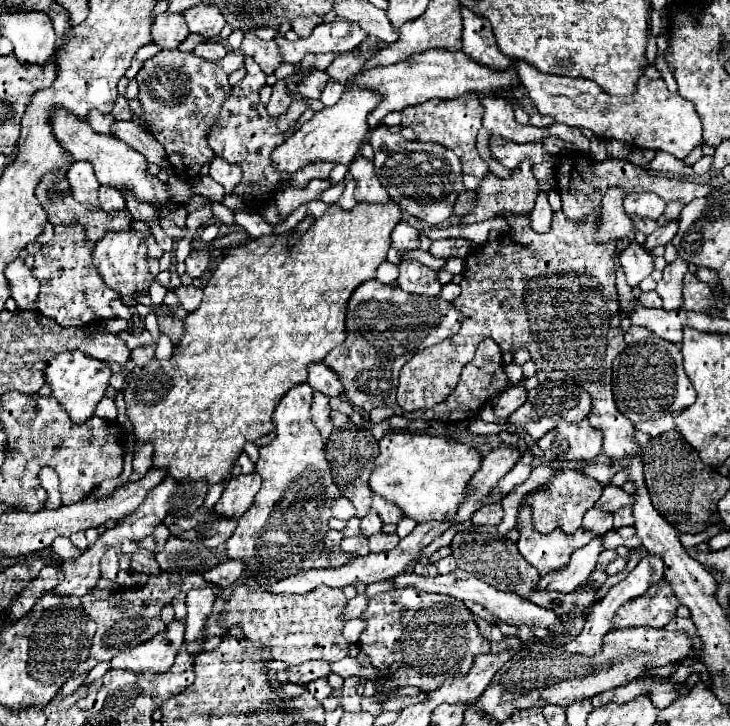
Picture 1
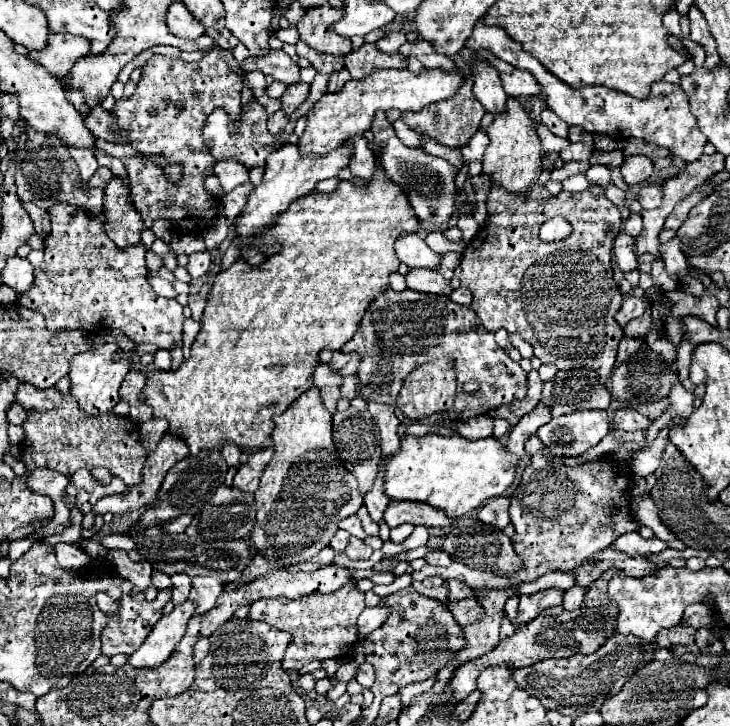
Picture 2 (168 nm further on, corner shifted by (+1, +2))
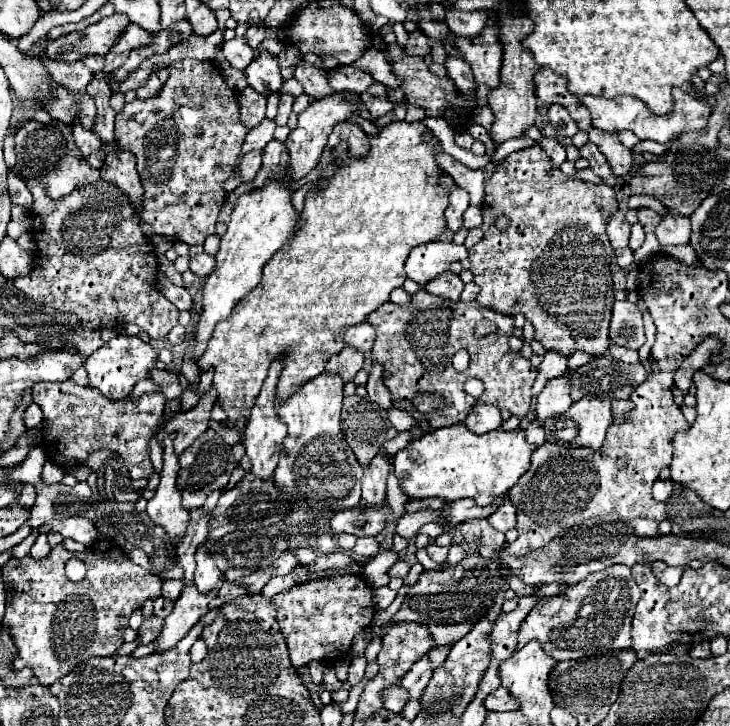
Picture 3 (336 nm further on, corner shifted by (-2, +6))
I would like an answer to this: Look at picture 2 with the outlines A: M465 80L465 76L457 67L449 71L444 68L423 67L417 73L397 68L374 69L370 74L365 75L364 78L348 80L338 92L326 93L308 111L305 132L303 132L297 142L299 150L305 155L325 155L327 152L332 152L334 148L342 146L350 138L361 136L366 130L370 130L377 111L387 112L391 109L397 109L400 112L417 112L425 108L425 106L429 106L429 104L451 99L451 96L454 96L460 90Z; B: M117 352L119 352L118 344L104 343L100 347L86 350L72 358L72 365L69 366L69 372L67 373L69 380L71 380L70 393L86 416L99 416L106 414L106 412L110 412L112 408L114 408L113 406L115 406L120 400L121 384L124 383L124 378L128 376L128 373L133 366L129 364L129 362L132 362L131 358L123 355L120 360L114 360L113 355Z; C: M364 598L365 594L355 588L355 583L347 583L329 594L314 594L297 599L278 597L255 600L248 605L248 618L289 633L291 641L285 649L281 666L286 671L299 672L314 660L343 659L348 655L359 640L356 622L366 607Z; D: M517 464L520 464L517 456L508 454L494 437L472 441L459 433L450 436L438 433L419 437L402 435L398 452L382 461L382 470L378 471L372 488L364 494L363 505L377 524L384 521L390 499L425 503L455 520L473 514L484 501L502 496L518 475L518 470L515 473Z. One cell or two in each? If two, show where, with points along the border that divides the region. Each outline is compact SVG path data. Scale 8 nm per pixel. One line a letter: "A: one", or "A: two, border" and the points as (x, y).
A: one
B: one
C: one
D: two, border (382, 469), (383, 492), (389, 499)

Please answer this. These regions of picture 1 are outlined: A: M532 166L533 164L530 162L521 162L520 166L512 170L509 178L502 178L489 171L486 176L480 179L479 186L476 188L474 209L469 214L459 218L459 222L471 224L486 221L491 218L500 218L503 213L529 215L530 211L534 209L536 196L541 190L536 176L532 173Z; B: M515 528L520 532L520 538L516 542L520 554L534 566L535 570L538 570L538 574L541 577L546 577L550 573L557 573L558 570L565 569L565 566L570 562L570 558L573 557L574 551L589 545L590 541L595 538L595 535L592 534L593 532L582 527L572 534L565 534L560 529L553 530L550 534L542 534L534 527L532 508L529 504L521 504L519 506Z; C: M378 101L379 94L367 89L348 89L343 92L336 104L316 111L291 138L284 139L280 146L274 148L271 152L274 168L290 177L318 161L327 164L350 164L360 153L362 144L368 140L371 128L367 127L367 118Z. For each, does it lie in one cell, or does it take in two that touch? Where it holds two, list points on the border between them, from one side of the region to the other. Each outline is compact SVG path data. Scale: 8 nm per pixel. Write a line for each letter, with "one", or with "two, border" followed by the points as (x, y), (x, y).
A: one
B: one
C: one

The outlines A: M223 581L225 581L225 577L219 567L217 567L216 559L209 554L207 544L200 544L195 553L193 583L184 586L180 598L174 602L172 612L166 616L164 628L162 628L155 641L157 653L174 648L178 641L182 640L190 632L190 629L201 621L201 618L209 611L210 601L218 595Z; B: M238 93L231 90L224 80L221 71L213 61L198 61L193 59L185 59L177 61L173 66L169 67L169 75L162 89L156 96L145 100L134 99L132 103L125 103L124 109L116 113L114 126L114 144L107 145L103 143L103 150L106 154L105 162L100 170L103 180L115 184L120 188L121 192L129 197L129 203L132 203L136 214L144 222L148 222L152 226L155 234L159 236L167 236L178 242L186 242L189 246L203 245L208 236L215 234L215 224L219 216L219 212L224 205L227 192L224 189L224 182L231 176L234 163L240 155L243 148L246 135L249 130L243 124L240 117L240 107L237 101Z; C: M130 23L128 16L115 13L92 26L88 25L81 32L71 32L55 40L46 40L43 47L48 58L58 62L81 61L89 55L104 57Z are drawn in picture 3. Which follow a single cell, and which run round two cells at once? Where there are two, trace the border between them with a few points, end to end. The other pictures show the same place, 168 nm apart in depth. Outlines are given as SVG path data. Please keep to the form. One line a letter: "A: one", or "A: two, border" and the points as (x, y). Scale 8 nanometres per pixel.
A: two, border (222, 575), (209, 591), (201, 591), (192, 583)
B: two, border (114, 144), (129, 150), (136, 158), (136, 171), (143, 189), (139, 214)
C: one

